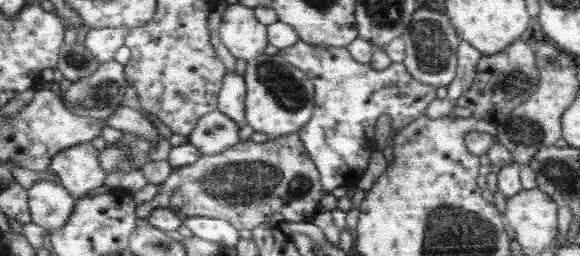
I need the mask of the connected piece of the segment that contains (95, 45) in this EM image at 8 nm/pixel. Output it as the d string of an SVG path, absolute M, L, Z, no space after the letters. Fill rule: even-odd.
M121 28L90 29L86 44L102 64L113 61L120 56L123 46L126 46L125 30Z

